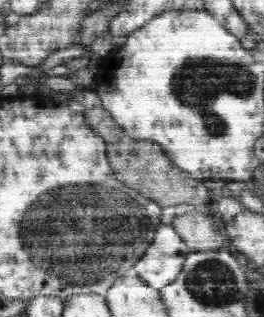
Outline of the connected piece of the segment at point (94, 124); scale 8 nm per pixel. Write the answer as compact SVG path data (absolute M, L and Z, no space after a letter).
M103 106L86 107L83 115L85 115L89 127L97 135L103 137L107 161L111 163L111 169L117 175L117 179L123 181L126 186L133 188L134 191L141 192L142 196L145 194L151 200L157 200L161 208L185 202L193 208L199 208L201 204L209 200L207 198L209 190L204 184L201 184L202 181L190 178L188 173L173 164L173 161L165 155L163 147L159 143L151 140L133 140L133 138L129 138L125 135L123 128L115 123L115 119Z

